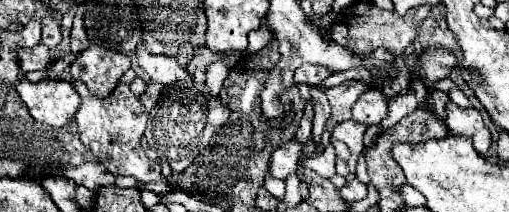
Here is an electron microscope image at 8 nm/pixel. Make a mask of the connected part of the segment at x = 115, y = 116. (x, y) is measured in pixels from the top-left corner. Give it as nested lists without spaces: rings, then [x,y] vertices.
[[[72,80],[72,82],[78,82],[76,90],[82,98],[82,104],[76,112],[80,140],[106,166],[106,170],[116,174],[116,176],[132,176],[138,182],[164,180],[160,166],[156,162],[152,162],[140,146],[140,138],[142,138],[144,126],[146,126],[146,112],[140,106],[138,98],[130,92],[128,84],[120,82],[108,98],[100,100],[94,94],[90,94],[80,80]]]

